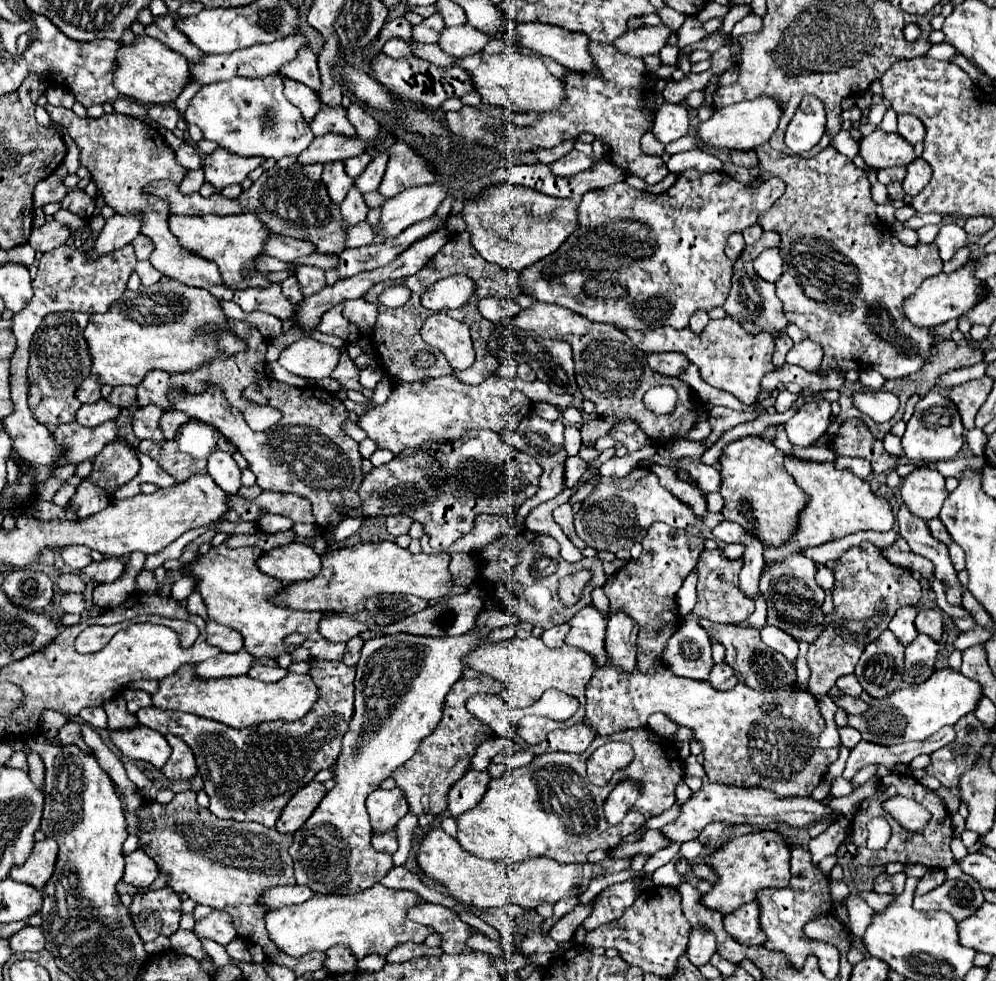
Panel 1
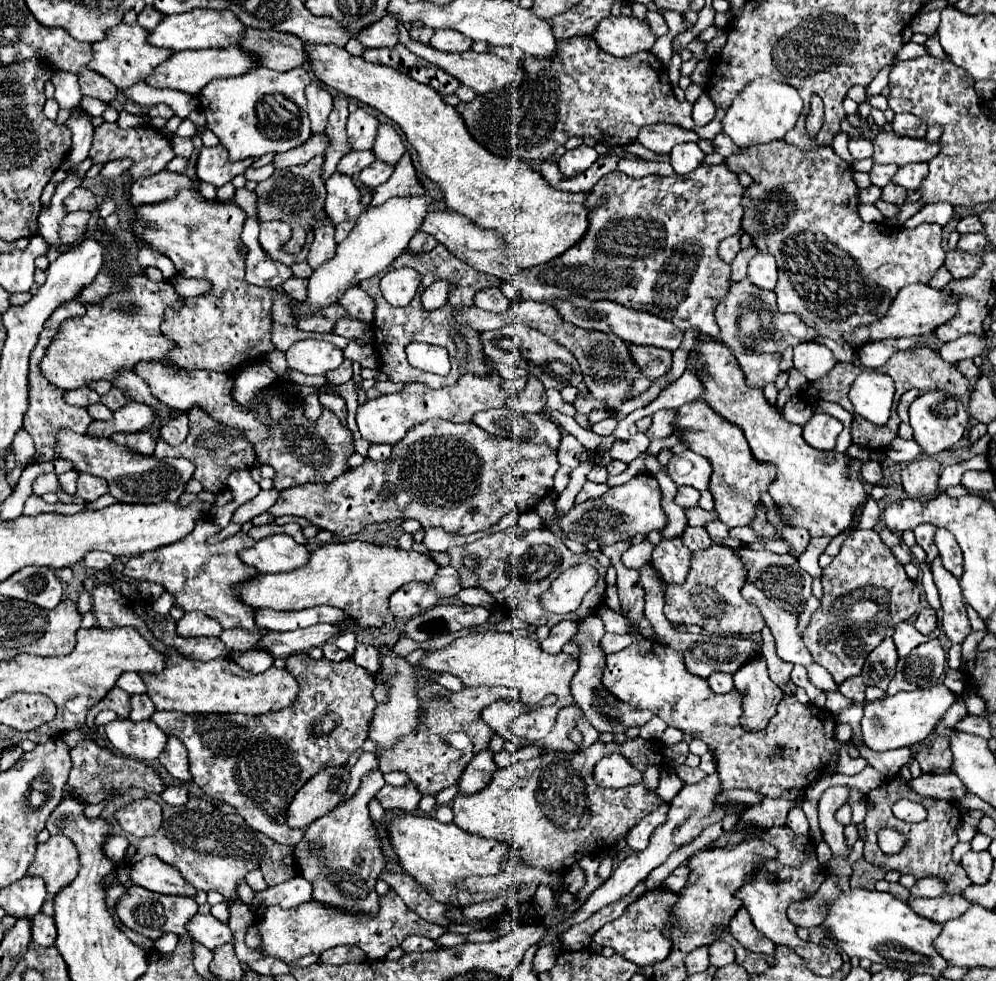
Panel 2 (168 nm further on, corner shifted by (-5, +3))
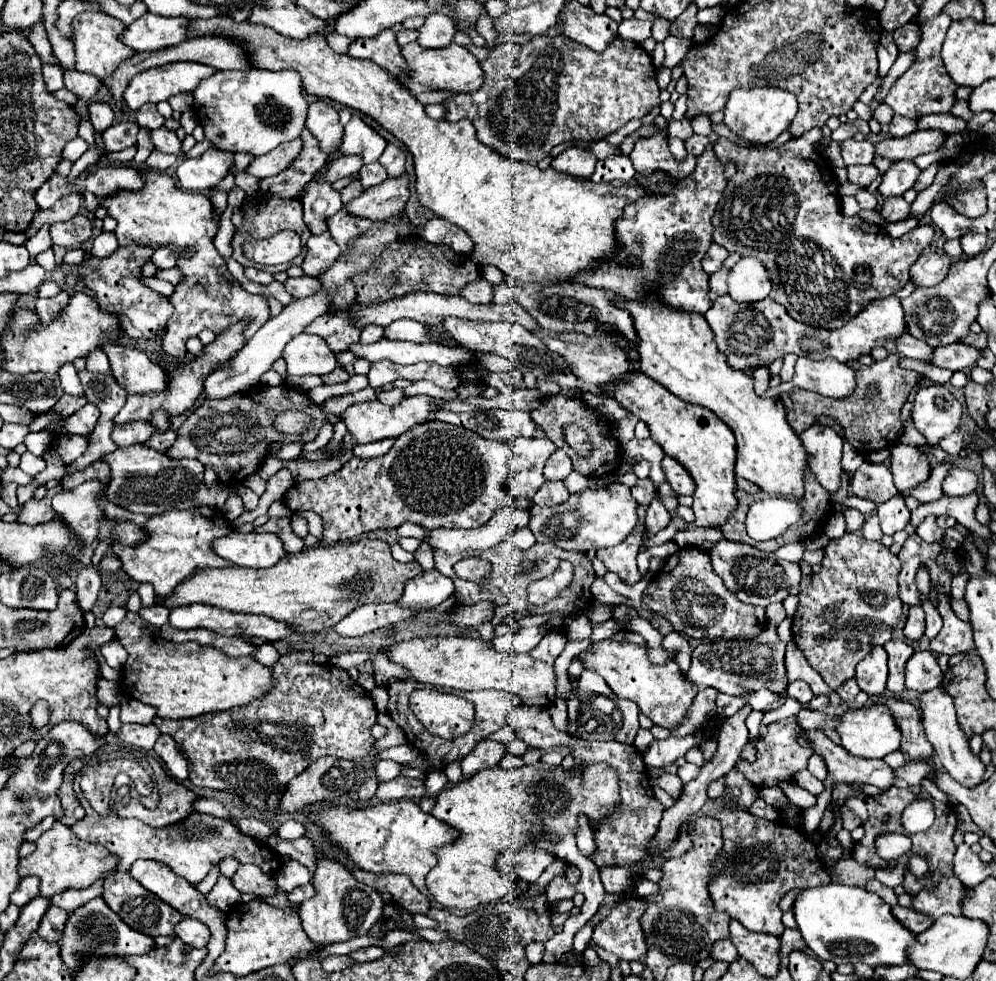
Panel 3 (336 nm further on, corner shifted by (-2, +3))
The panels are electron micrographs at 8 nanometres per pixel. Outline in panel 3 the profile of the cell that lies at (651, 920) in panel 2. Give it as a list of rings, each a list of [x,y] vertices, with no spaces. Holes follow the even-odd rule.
[[[626,898],[616,910],[612,910],[600,924],[596,924],[592,942],[616,954],[620,960],[644,960],[646,956],[646,936],[642,936],[640,916],[646,910],[644,898]]]

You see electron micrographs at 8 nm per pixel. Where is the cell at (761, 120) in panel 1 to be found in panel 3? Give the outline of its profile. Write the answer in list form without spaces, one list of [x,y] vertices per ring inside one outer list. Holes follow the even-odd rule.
[[[736,88],[724,108],[724,124],[748,142],[774,142],[784,130],[790,128],[798,112],[796,96],[782,88]]]

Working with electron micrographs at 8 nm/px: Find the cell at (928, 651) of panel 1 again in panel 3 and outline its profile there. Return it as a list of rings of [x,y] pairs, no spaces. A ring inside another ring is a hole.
[[[930,650],[916,652],[906,662],[906,688],[914,692],[926,692],[942,684],[944,672],[938,666],[938,658]]]

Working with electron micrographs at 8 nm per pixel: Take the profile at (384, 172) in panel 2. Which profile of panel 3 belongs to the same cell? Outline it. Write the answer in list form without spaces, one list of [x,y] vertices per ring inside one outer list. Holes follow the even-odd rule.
[[[380,162],[364,164],[362,170],[358,172],[358,176],[360,176],[360,182],[362,182],[364,188],[372,188],[372,186],[376,186],[376,184],[380,184],[388,178],[388,174],[386,174],[386,170]]]

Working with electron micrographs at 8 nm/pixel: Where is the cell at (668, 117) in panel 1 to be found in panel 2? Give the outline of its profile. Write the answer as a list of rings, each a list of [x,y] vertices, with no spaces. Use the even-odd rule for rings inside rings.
[[[653,124],[641,128],[637,142],[655,154],[671,154],[673,146],[683,142],[699,142],[699,136],[677,124]]]

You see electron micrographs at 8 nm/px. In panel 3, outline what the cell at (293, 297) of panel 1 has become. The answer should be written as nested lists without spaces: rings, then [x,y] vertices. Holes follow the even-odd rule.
[[[302,276],[302,278],[288,278],[284,282],[286,286],[286,292],[292,296],[292,298],[304,298],[304,296],[310,296],[318,290],[318,282],[310,276]]]

